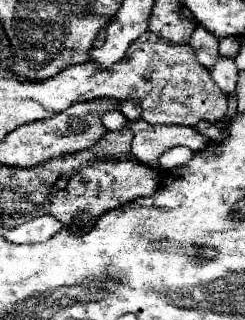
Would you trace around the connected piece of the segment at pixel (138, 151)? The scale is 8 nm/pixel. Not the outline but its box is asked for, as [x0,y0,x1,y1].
[130,119,208,167]

